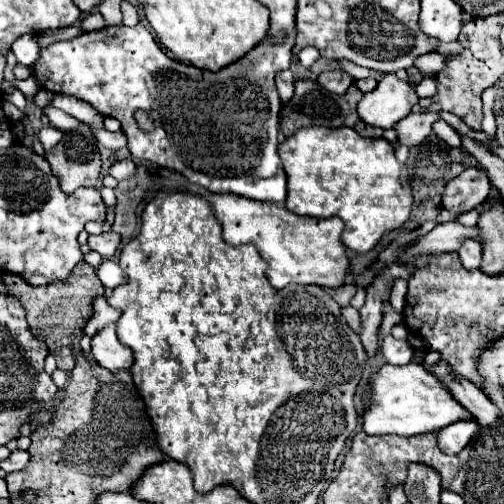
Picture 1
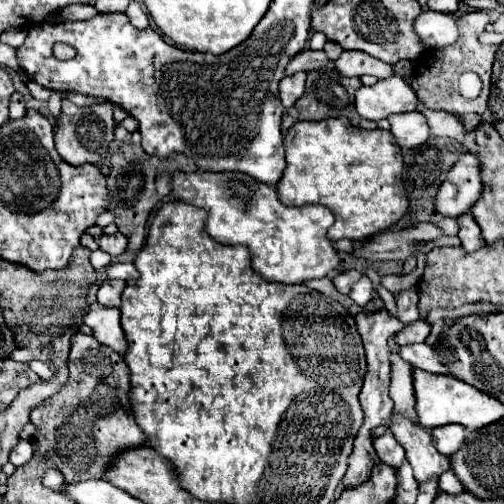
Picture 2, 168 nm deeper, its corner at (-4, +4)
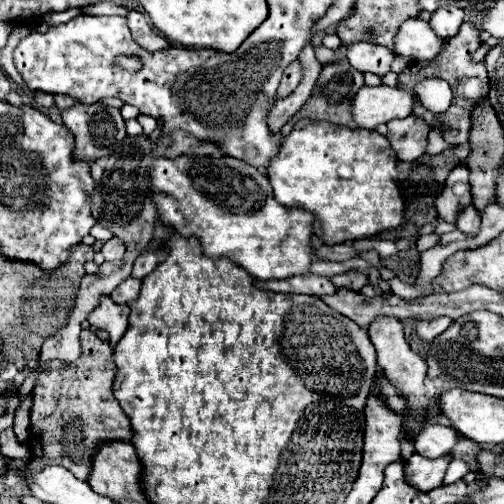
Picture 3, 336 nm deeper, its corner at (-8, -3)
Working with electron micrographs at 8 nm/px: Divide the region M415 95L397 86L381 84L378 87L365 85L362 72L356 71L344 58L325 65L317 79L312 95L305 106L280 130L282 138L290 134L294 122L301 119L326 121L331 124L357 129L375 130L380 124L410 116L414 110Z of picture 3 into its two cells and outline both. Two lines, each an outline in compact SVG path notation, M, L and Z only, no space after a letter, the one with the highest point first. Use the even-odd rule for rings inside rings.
M347 58L325 65L318 76L312 95L308 98L305 106L280 130L280 132L282 132L282 138L288 136L290 130L293 130L292 126L295 127L294 122L301 119L326 121L334 125L357 129L358 125L356 125L352 116L352 102L354 96L356 96L360 88L364 86L365 79L362 72L356 71L355 68L348 63Z
M381 84L360 88L352 102L352 116L359 128L375 130L380 124L410 116L415 95L397 86Z

